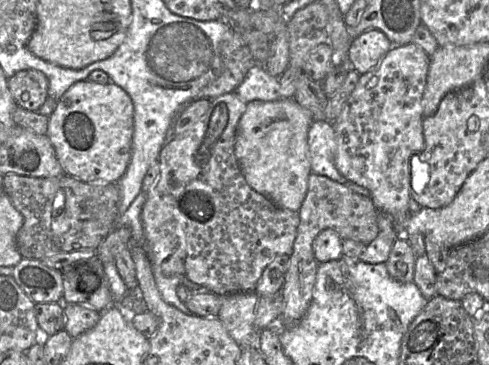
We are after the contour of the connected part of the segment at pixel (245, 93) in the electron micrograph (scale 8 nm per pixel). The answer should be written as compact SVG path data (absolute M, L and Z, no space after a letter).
M256 63L247 73L245 79L235 90L246 104L254 101L275 101L281 98L279 77L269 75Z

